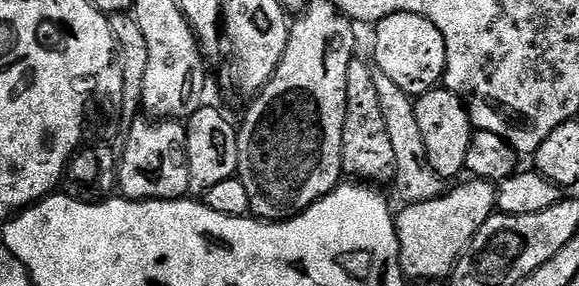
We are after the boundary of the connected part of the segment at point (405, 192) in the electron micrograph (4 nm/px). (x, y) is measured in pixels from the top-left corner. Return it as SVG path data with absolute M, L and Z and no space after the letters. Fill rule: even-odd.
M375 73L374 83L380 96L380 108L384 112L384 124L388 128L388 137L392 139L392 152L396 152L396 164L392 187L403 199L403 203L427 202L440 198L444 193L444 180L432 169L424 152L424 140L420 140L420 124L416 124L416 112L411 95L402 93L388 80L388 76Z

